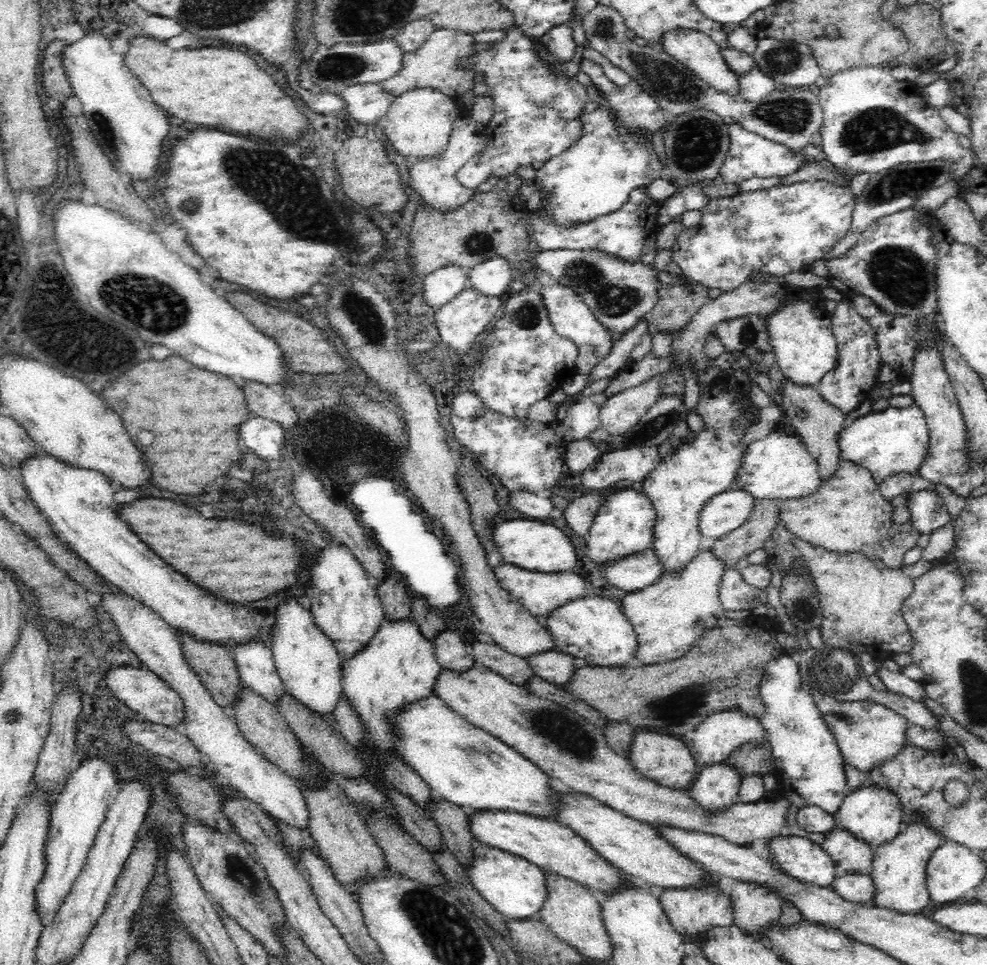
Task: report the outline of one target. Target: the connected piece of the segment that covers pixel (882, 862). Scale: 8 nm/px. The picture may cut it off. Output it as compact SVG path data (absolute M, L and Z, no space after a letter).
M918 818L910 824L905 824L901 831L890 840L874 850L873 872L876 894L870 902L880 907L890 907L904 914L918 914L924 906L930 903L930 891L927 887L927 865L932 854L940 848L947 838L935 826Z

